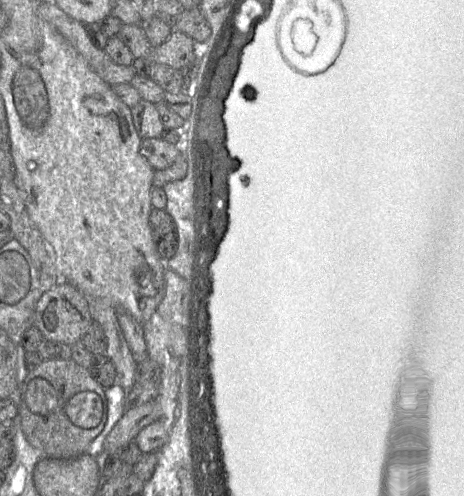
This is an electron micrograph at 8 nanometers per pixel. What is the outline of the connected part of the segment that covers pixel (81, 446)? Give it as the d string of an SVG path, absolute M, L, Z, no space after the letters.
M72 359L42 361L33 369L28 369L28 373L23 383L19 384L14 395L7 399L12 399L18 408L19 426L21 427L28 443L34 448L42 451L44 456L49 458L70 459L85 454L89 445L103 431L108 417L108 404L105 396L105 389L91 376L89 370L81 367Z

